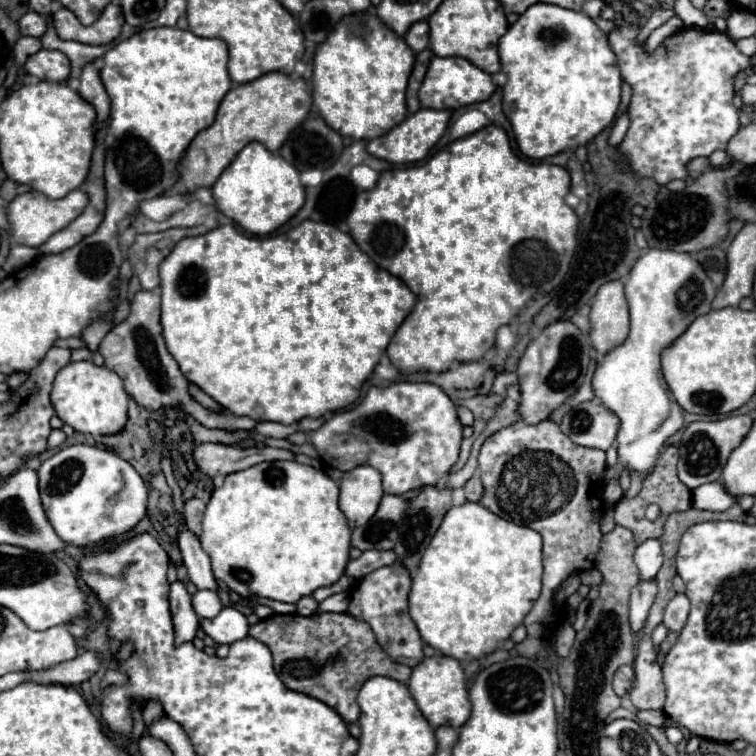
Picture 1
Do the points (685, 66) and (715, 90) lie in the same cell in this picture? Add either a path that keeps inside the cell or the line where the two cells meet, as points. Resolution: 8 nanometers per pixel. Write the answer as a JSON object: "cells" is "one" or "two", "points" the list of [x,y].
{"cells":"one","points":[[699,66]]}

